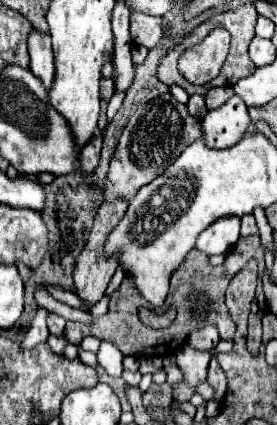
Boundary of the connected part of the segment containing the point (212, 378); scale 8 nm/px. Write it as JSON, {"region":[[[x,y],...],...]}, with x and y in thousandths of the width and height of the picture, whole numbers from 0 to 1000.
{"region":[[[780,840],[758,845],[758,864],[751,864],[751,901],[780,915],[780,934],[773,934],[773,939],[801,944],[801,934],[809,934],[809,925],[816,925],[816,882],[809,882],[809,873],[794,868]]]}

